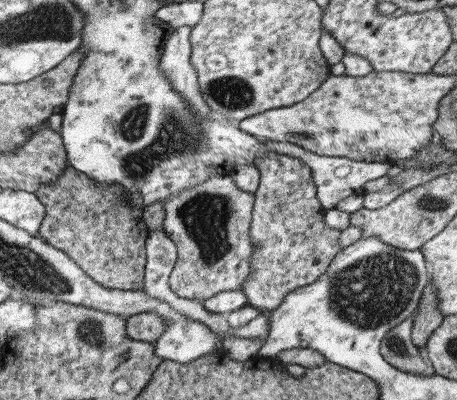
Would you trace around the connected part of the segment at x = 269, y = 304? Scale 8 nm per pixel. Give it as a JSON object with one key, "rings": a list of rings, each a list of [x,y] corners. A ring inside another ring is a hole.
{"rings":[[[267,150],[261,152],[253,162],[258,169],[259,183],[254,193],[249,237],[253,251],[249,258],[249,273],[241,290],[247,304],[264,314],[274,310],[282,299],[295,288],[314,282],[329,265],[333,256],[341,249],[338,245],[339,230],[328,228],[323,221],[323,208],[315,197],[315,186],[311,170],[299,158],[292,158]]]}

